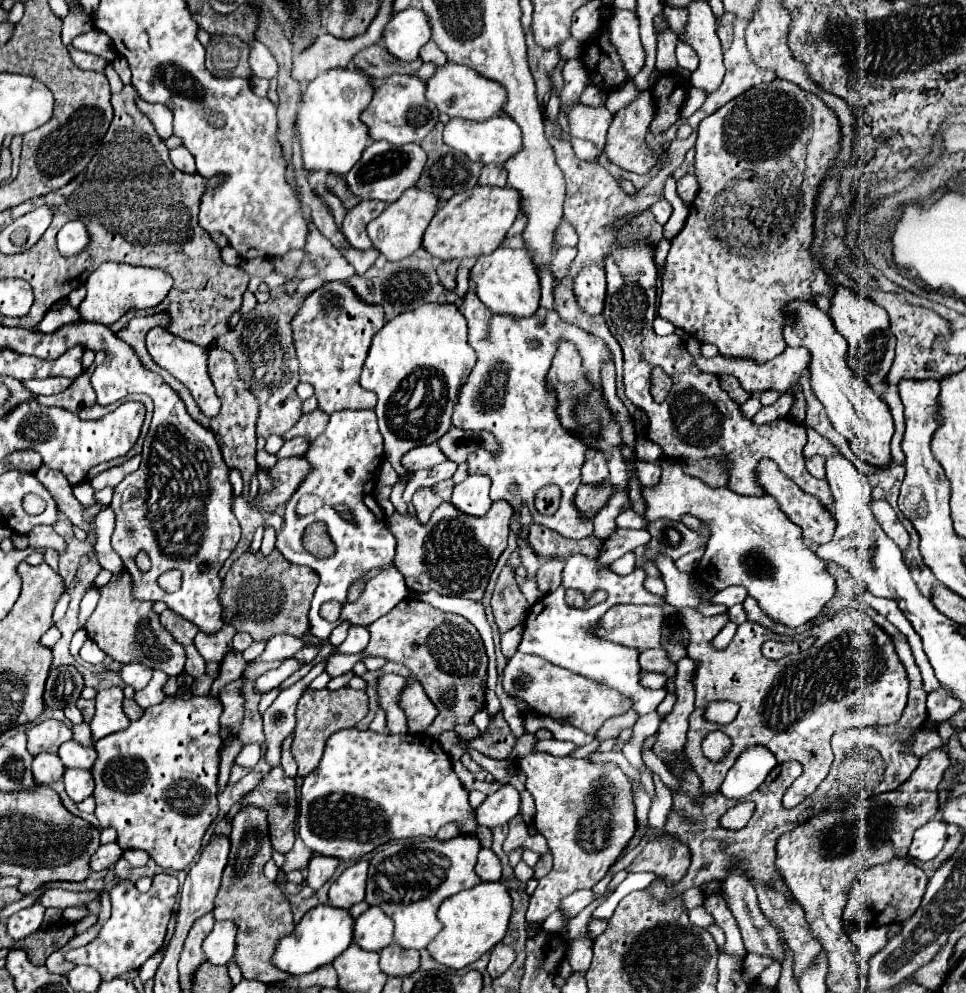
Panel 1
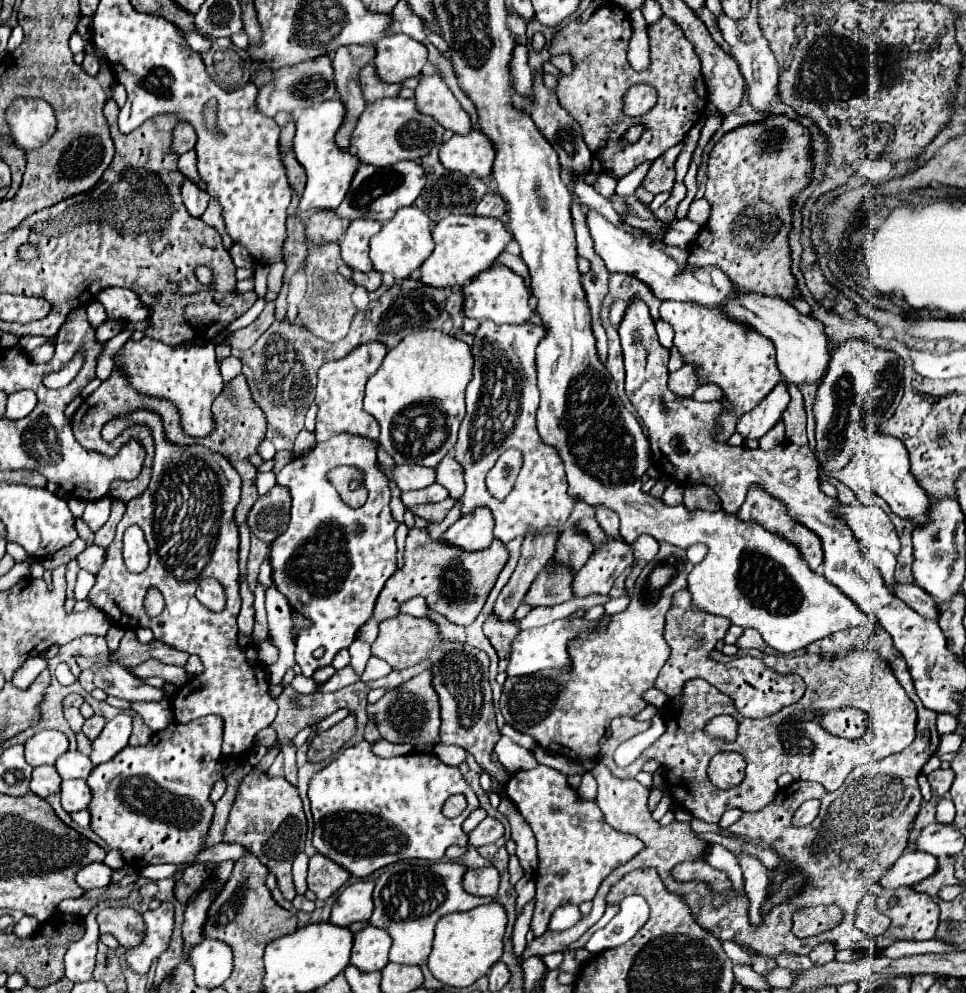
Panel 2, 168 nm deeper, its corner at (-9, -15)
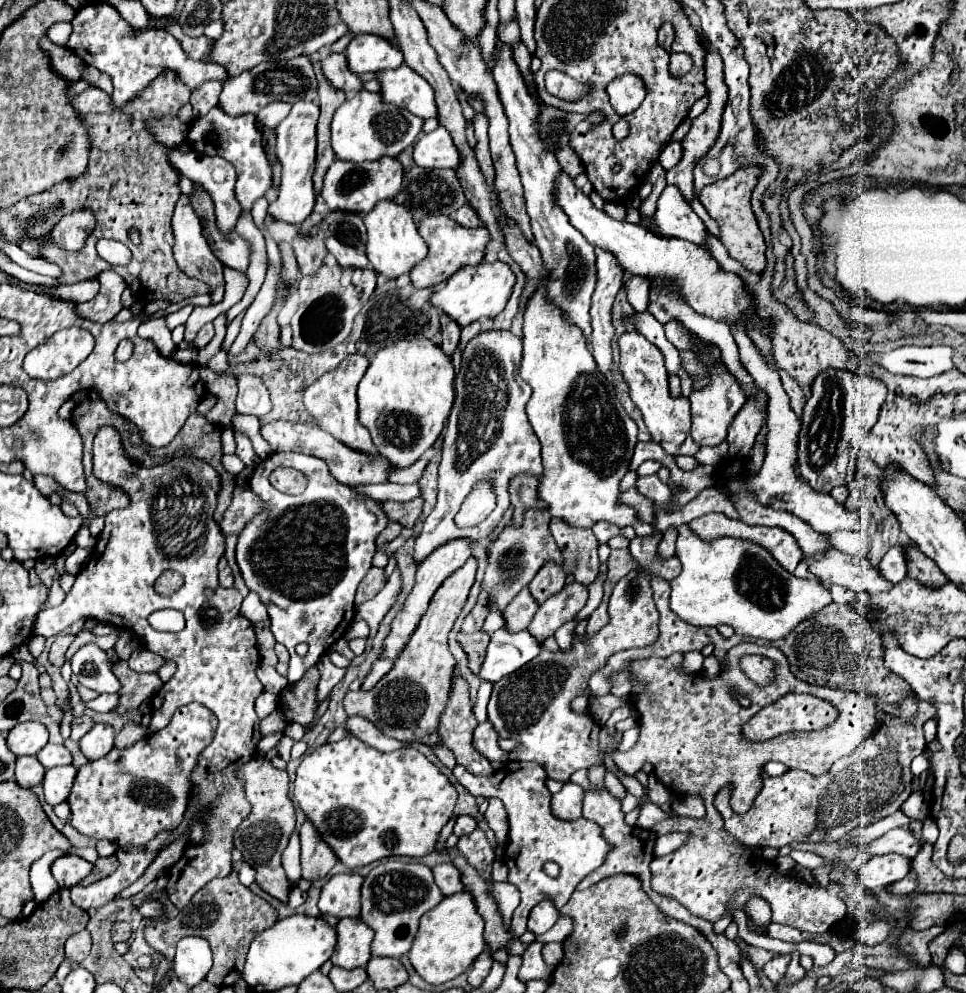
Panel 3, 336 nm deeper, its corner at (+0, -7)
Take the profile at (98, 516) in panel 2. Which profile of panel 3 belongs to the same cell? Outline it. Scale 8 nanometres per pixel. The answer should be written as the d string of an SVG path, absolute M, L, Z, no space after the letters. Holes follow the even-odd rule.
M85 527L85 529L79 529L74 539L78 547L84 548L88 550L90 553L92 553L94 549L93 547L96 544L96 539L92 537L87 527Z

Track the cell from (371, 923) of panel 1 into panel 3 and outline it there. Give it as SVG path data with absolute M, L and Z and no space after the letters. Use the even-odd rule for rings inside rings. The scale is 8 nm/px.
M359 917L341 919L337 929L337 947L331 955L333 965L343 969L365 967L371 959L371 943L375 931Z

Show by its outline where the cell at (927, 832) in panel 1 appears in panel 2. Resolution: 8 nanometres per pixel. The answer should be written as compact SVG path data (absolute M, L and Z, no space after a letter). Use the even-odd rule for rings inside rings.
M904 851L898 861L880 877L880 885L884 889L912 887L914 883L930 877L936 871L938 859L920 851Z

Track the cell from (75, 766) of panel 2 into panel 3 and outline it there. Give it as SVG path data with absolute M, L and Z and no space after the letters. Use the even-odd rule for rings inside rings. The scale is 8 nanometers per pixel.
M47 743L39 751L37 759L41 761L41 765L45 769L53 769L53 767L59 767L59 765L71 765L73 763L71 751L65 745L53 745L53 743Z

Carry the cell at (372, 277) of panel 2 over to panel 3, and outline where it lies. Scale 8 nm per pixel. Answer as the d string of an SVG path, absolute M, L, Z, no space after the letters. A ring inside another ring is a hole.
M353 269L353 285L363 291L363 297L369 299L369 295L375 289L377 273L373 269Z

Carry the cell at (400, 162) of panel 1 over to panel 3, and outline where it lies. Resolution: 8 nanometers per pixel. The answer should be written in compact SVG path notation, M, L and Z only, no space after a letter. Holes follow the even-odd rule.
M381 157L377 161L363 161L363 163L337 159L333 161L333 165L325 175L321 195L331 211L341 209L367 215L379 201L395 199L395 195L401 191L401 183L403 183L403 165L395 157Z

